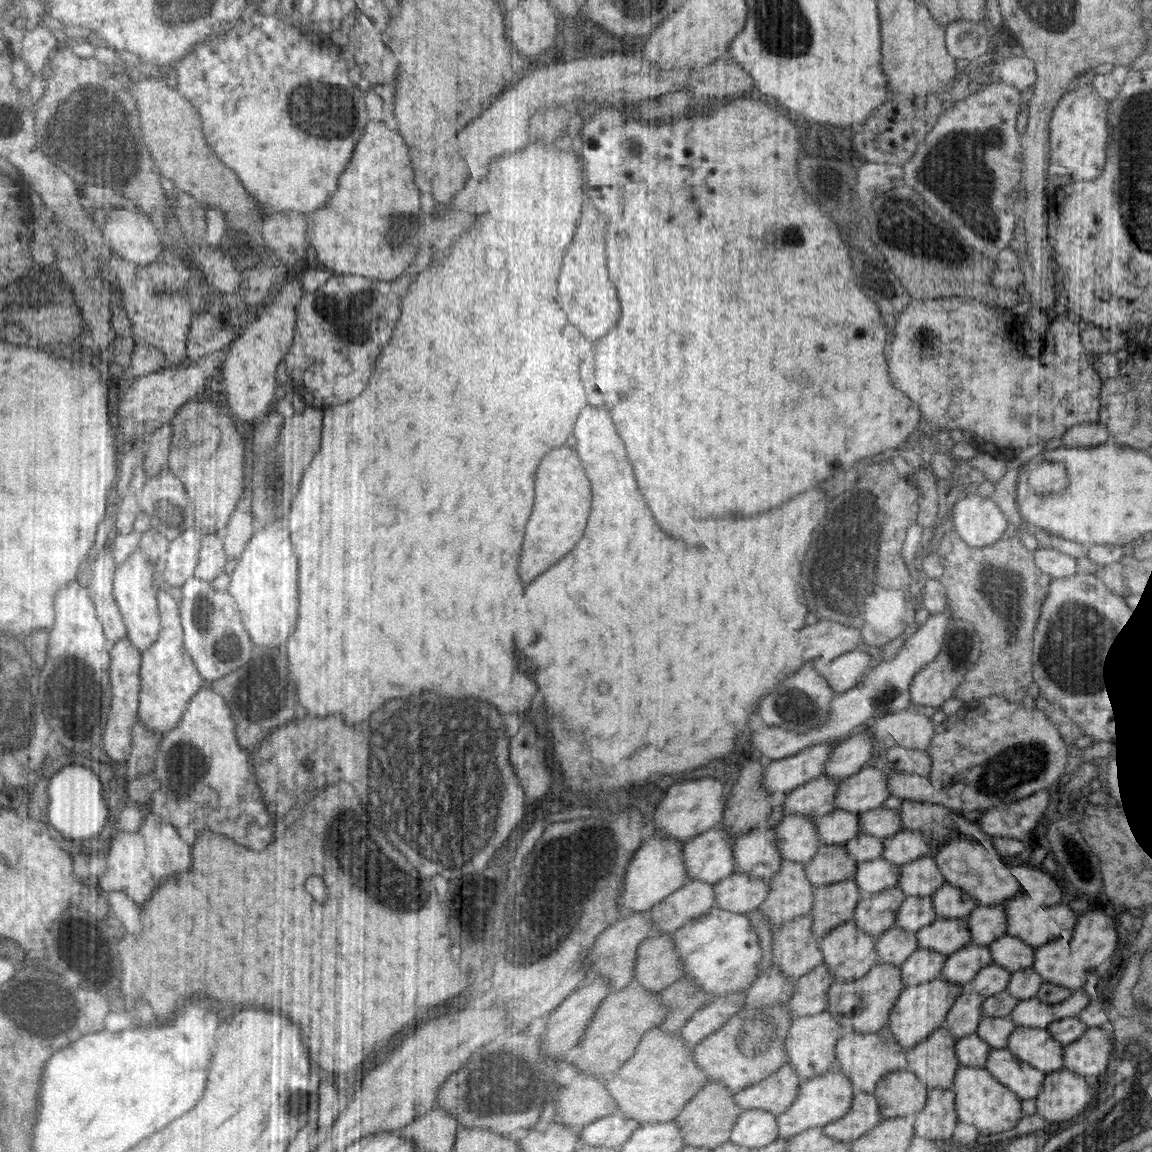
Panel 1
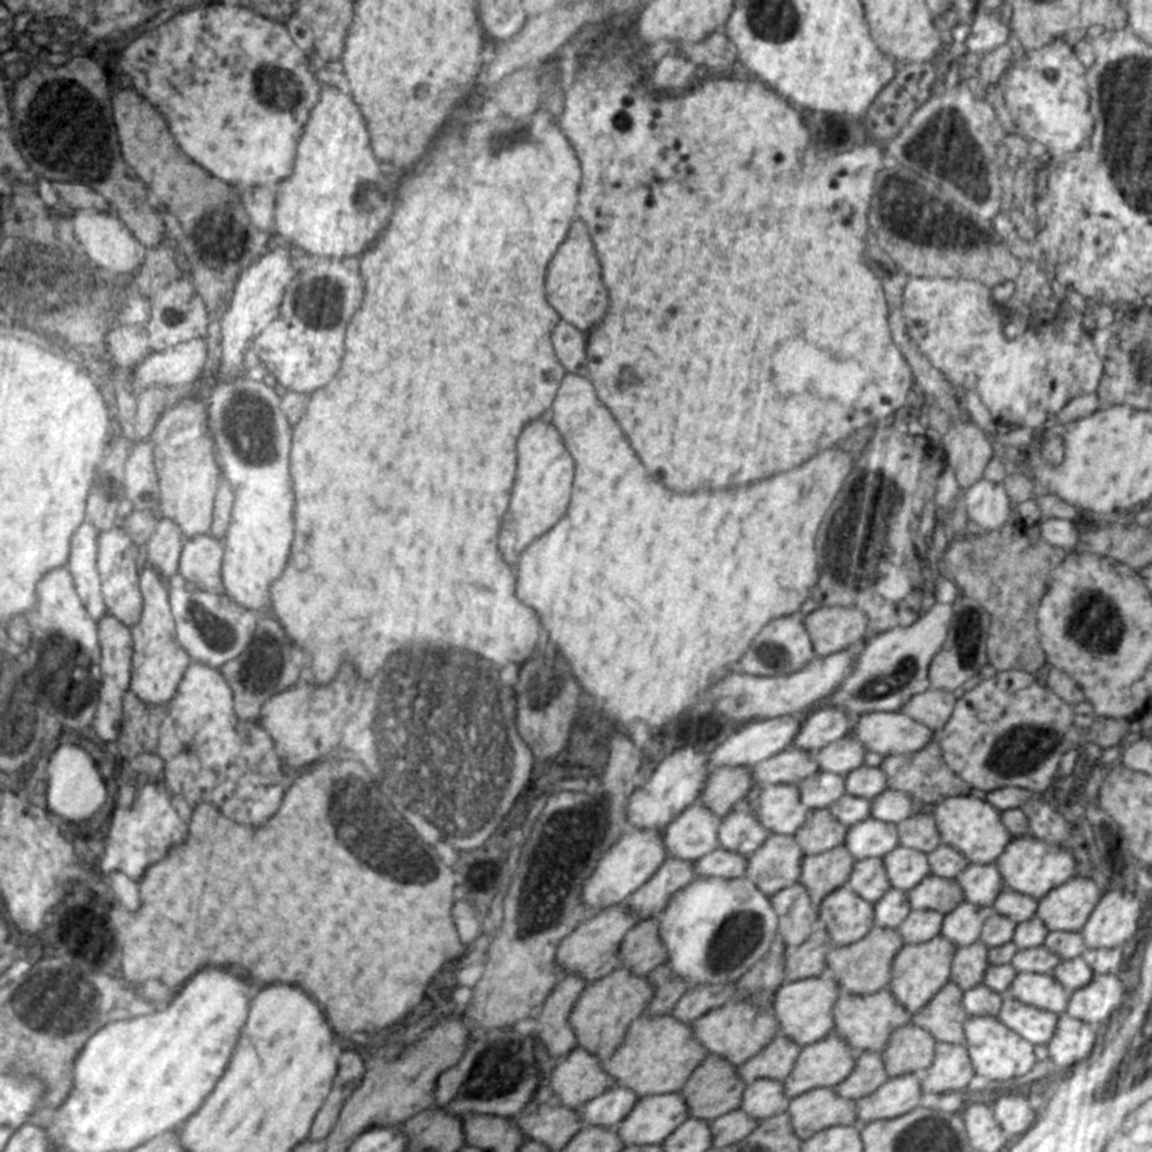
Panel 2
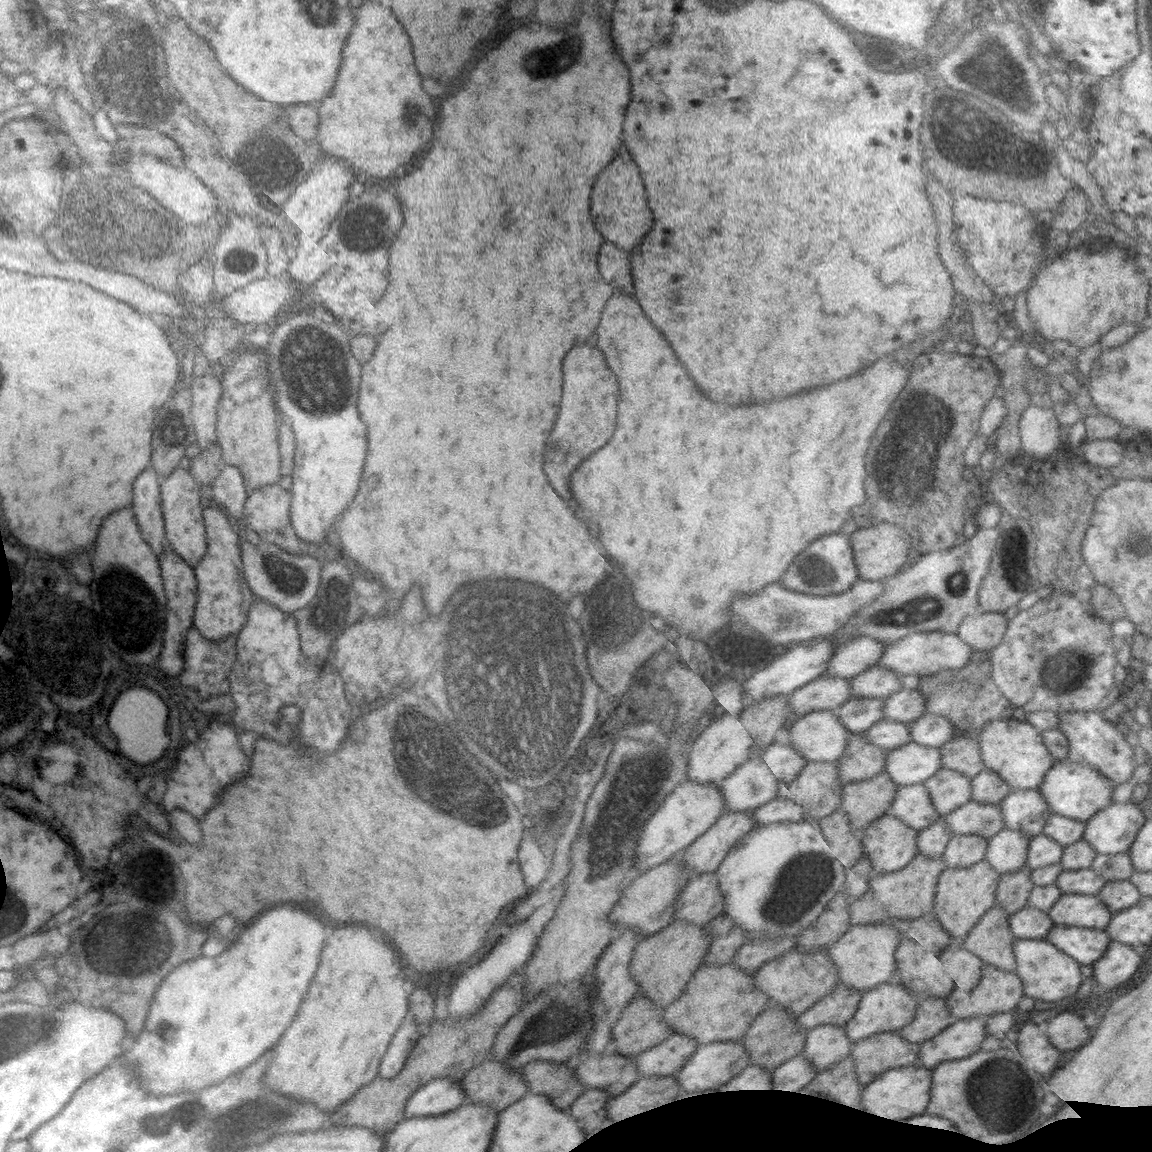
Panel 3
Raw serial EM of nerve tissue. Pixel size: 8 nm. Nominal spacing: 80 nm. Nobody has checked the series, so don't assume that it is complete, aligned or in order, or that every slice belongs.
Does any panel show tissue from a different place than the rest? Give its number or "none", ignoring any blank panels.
none

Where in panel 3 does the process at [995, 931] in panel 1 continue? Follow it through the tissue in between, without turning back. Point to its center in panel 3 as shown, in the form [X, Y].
[1025, 810]

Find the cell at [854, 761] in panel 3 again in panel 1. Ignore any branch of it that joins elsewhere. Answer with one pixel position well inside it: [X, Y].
[832, 865]

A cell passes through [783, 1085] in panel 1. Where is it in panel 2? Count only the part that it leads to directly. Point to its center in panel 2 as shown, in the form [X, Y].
[776, 1062]

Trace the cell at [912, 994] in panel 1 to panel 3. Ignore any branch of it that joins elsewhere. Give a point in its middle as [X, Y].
[962, 895]

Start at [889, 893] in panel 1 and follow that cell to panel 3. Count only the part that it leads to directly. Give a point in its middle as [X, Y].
[912, 805]

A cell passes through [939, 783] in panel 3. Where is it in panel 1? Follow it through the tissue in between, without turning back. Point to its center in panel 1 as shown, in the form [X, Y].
[914, 914]

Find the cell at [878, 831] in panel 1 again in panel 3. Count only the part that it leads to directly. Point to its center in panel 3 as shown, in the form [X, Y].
[907, 705]

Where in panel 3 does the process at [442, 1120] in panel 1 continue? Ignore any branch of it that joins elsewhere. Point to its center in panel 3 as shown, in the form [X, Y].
[493, 1084]

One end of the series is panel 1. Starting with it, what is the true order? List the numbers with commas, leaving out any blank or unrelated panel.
1, 2, 3

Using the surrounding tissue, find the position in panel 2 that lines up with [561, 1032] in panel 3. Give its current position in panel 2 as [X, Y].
[493, 1088]

